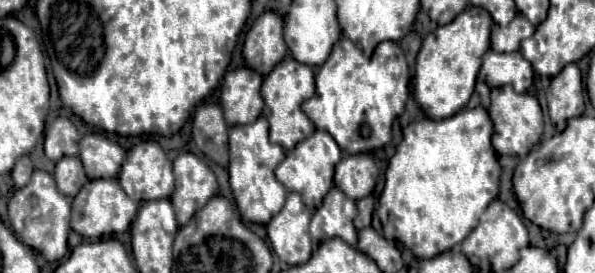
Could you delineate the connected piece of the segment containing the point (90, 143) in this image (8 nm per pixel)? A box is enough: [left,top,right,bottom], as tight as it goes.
[79,134,125,178]

